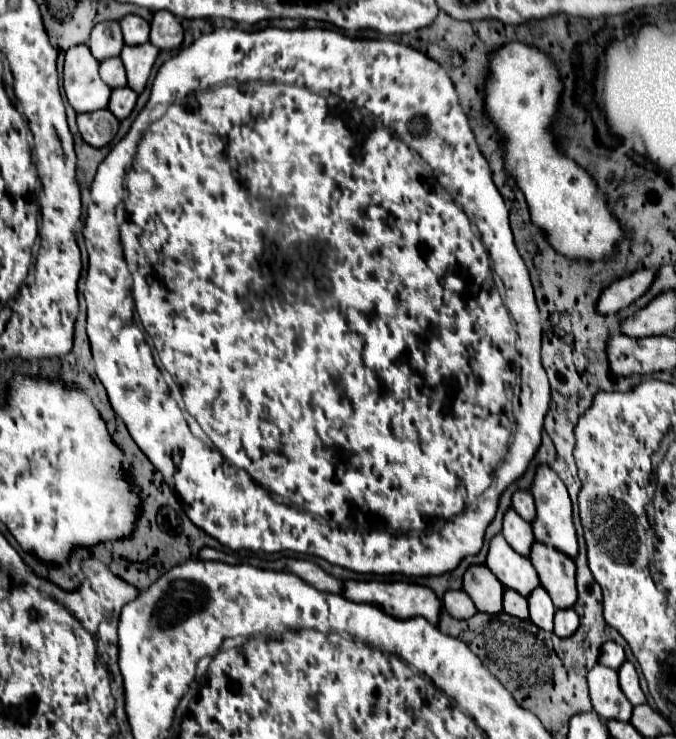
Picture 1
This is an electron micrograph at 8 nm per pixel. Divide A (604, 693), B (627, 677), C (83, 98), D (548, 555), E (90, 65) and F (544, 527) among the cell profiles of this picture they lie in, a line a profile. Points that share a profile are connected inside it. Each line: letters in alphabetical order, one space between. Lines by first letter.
A
B
C E
D
F

